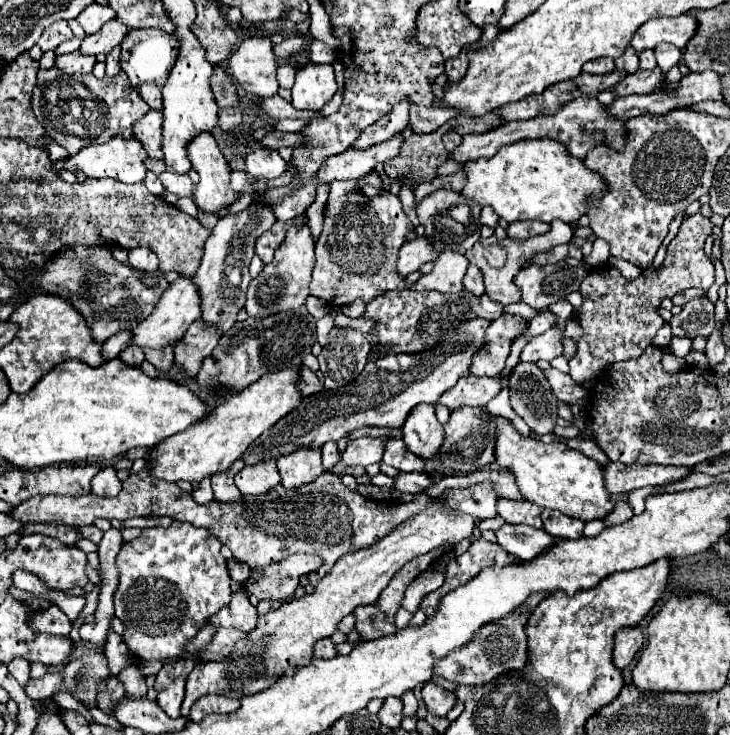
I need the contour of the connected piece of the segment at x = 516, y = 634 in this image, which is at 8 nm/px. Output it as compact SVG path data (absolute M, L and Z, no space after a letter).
M520 608L512 616L506 618L506 624L496 622L496 624L486 624L480 628L480 636L468 644L468 648L458 648L452 652L452 656L446 656L436 664L436 674L456 682L456 684L466 684L466 686L478 686L486 684L492 678L496 678L502 672L518 670L526 664L526 634L524 634L524 624L528 620L528 614L520 616Z

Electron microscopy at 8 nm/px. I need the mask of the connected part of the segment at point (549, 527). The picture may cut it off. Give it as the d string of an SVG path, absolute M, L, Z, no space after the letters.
M542 510L542 522L544 522L544 530L550 532L554 538L576 538L582 536L584 530L584 522L564 516L562 512L556 510Z

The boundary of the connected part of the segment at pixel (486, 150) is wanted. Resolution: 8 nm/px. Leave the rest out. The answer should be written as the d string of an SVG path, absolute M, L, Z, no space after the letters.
M576 98L568 104L564 104L556 114L540 114L536 118L530 120L514 120L514 122L506 122L494 130L488 130L484 134L472 134L472 136L464 136L462 144L450 154L450 158L458 160L460 164L464 164L466 160L478 160L478 158L492 158L502 146L506 144L514 144L518 140L526 140L526 138L548 138L548 140L556 140L560 144L564 144L566 152L574 158L584 160L586 154L604 144L608 148L612 148L614 152L624 150L626 146L626 138L628 138L628 130L626 130L626 120L616 118L608 112L608 108L604 104L600 104L596 98Z

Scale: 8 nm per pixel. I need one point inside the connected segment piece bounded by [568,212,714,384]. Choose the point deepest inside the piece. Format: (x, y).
(619, 318)

